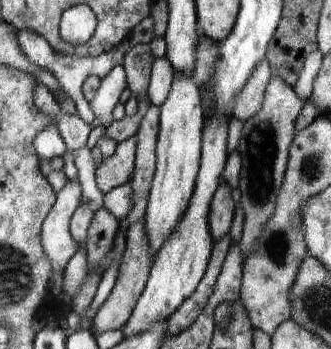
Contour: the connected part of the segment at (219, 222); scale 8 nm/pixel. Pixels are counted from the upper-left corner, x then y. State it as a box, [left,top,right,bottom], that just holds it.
[209,182,236,242]

